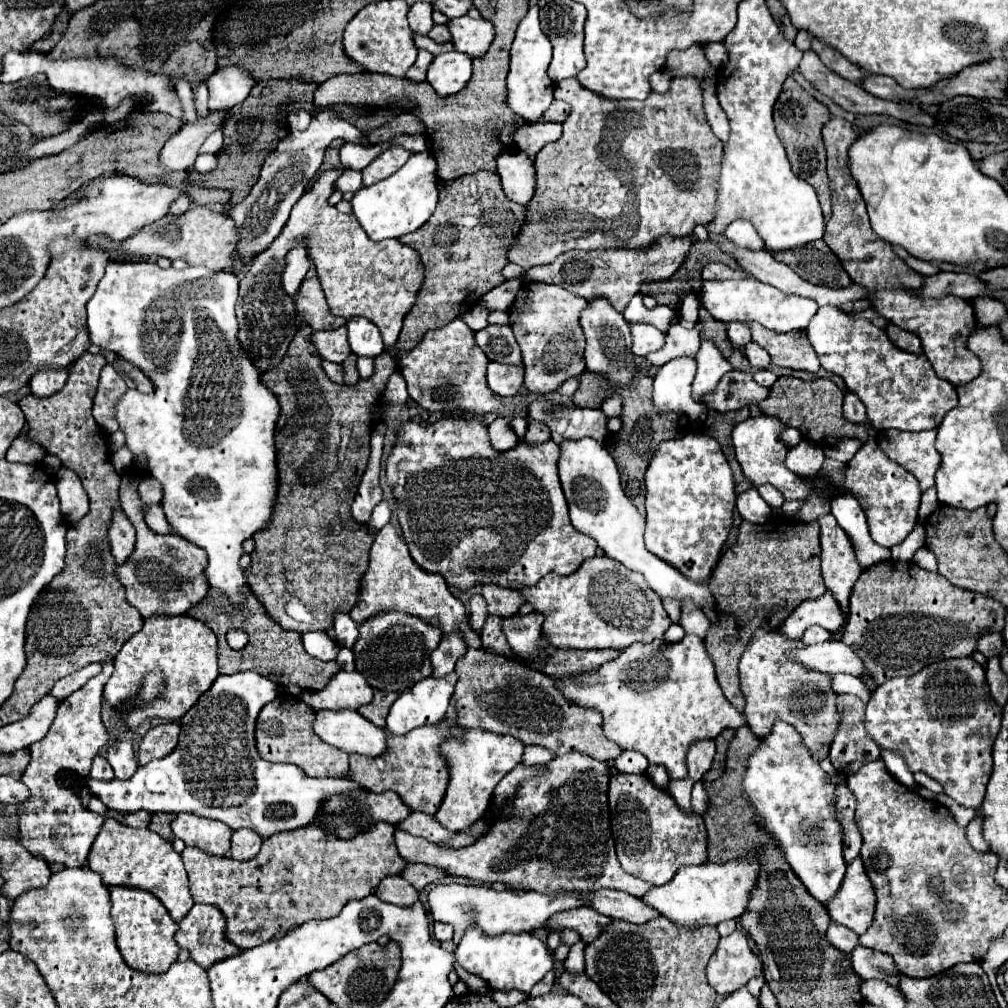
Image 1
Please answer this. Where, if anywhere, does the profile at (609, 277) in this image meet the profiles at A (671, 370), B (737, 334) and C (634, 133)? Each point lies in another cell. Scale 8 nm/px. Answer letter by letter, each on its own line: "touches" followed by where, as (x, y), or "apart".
A: apart
B: apart
C: touches (610, 248)

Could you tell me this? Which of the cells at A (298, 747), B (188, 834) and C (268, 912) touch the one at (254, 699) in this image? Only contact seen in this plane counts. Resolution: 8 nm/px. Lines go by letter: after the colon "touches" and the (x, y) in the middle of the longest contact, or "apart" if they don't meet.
A: touches (283, 762)
B: touches (207, 817)
C: touches (287, 830)

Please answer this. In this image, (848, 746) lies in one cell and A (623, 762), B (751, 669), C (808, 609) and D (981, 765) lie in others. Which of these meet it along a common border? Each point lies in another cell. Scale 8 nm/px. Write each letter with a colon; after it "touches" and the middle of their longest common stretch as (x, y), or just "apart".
A: apart
B: touches (836, 726)
C: apart
D: touches (866, 732)

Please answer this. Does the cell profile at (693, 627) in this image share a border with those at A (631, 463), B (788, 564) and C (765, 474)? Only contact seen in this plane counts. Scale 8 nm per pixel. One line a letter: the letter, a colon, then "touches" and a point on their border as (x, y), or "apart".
A: apart
B: touches (708, 631)
C: apart

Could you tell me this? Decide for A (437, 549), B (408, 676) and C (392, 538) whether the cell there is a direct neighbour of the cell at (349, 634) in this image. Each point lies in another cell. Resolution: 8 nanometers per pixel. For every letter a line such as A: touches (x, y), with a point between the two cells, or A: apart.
A: apart
B: touches (357, 637)
C: touches (352, 619)

